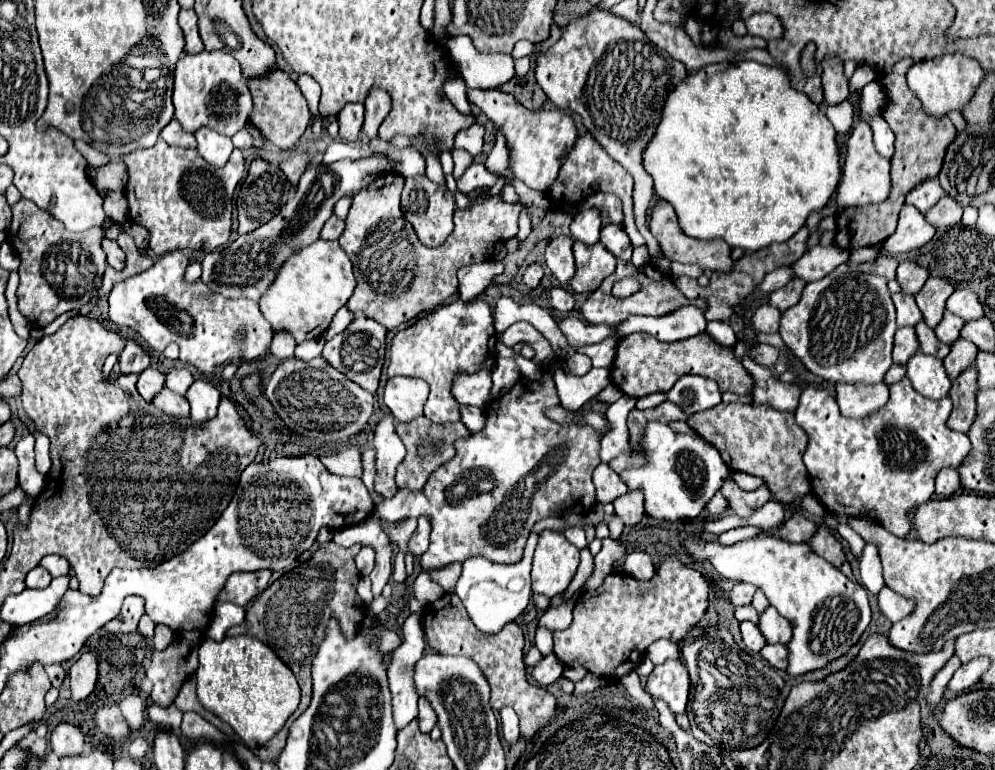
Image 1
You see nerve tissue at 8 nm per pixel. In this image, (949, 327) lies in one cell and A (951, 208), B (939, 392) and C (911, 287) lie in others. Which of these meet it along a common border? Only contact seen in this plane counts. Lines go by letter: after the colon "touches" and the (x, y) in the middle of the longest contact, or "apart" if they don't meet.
A: apart
B: apart
C: apart

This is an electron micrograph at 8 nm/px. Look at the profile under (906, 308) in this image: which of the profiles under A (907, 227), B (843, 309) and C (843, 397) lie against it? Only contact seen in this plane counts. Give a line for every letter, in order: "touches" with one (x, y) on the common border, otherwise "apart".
A: apart
B: touches (895, 310)
C: apart

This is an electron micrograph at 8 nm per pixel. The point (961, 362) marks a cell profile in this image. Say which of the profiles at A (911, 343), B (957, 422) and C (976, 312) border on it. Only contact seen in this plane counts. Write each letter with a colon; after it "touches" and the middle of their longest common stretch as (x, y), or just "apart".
A: apart
B: touches (963, 372)
C: apart

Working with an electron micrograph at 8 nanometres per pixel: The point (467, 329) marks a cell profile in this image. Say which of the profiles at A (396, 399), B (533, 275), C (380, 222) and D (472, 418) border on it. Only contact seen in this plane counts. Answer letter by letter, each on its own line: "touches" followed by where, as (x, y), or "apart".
A: touches (424, 381)
B: apart
C: touches (442, 303)
D: touches (460, 412)

